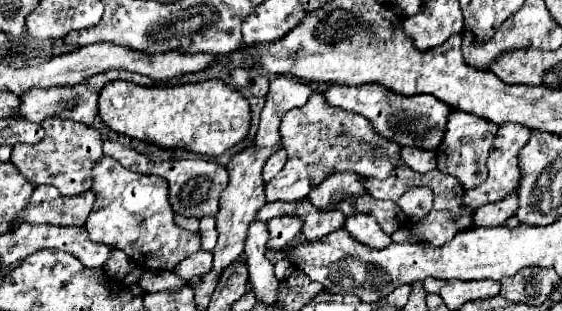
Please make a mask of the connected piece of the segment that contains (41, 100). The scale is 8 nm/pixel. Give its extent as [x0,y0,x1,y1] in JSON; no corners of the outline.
[20,70,154,124]

